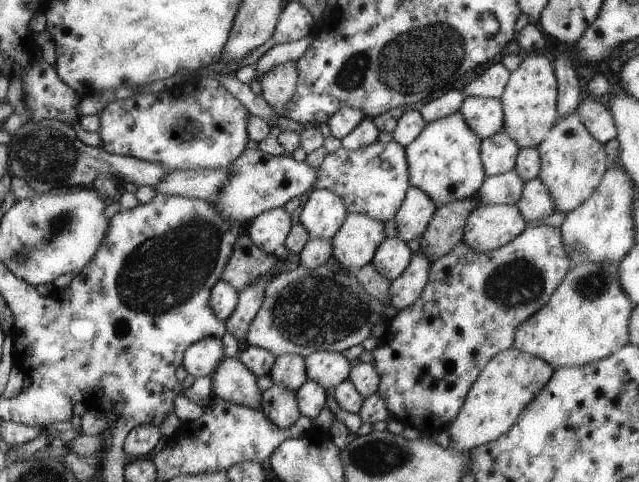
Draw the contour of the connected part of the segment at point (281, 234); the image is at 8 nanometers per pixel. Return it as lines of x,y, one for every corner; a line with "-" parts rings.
278,207
261,212
245,231
258,248
273,254
278,246
285,244
291,226
290,213
284,207

